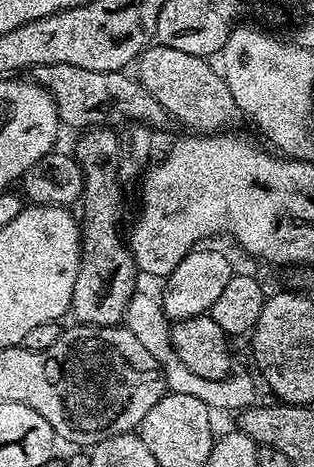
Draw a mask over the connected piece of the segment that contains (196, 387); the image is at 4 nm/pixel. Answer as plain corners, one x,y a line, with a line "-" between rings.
135,291
133,296
130,297
126,309
124,326
130,333
136,335
136,338
143,343
144,348
150,354
159,357
162,379
169,391
176,394
192,394
192,398
200,398
200,402
204,402
212,410
218,410
218,408
241,410
243,408
252,408
259,403
260,396
254,393
254,384
248,377
235,377
236,375
230,374
221,380
201,380
199,376
192,374
192,370
188,370
178,361
173,348
170,347
170,322
162,309
161,301
157,297

